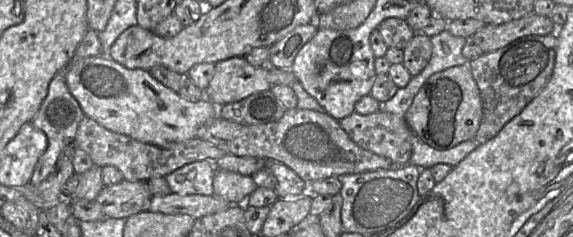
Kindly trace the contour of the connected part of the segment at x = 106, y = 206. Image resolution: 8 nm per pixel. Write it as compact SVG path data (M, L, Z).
M127 181L104 186L95 201L108 218L127 219L143 211L148 211L152 198L147 182Z

